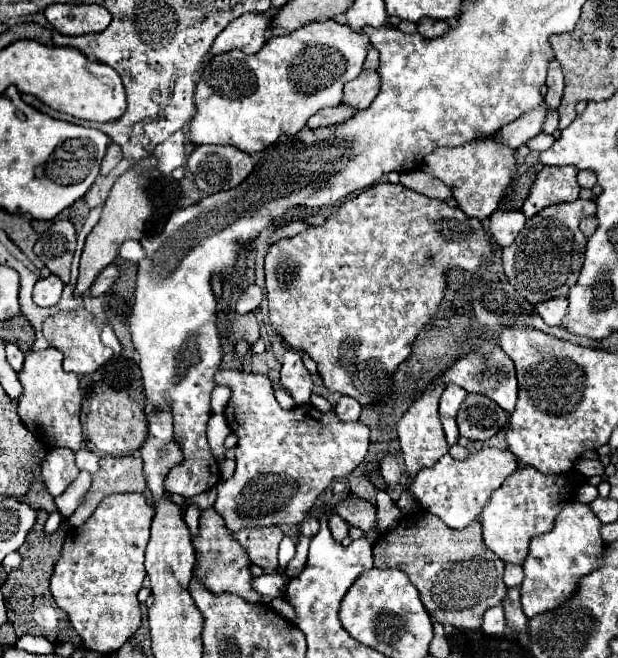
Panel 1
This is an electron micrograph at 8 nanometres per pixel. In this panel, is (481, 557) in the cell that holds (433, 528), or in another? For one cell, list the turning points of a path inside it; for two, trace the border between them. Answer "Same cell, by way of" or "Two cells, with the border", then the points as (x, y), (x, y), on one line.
Same cell, by way of (457, 545)

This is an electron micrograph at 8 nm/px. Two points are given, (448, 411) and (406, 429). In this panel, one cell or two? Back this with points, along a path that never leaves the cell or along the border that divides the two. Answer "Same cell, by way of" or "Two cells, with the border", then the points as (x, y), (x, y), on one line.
Two cells, with the border (442, 388), (442, 396), (439, 400), (438, 411), (440, 414), (440, 421), (443, 430), (446, 434), (446, 441), (448, 442), (448, 445), (450, 447)

